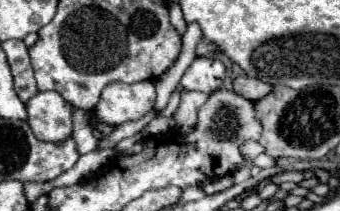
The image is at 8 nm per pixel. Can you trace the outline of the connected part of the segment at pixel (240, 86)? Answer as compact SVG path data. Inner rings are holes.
M239 76L233 80L233 90L237 94L241 94L243 98L249 98L253 102L257 102L259 98L265 98L273 86L263 82L263 80L257 80L257 78L249 78L249 76Z

